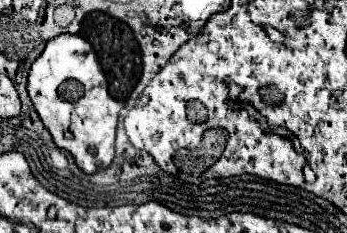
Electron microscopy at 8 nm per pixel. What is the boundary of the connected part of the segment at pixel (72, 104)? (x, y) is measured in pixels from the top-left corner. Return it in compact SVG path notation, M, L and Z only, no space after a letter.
M60 34L48 40L44 52L28 72L28 94L56 146L68 150L86 174L110 166L114 158L116 122L124 102L110 96L98 56L84 38Z

